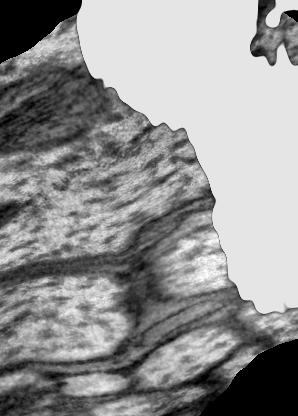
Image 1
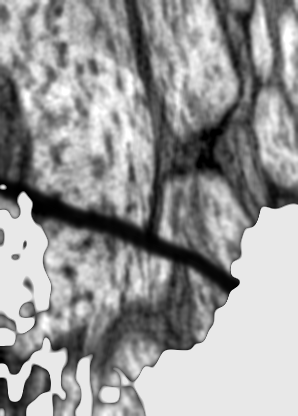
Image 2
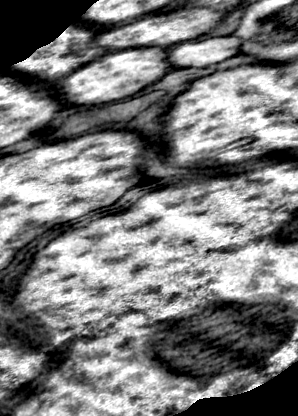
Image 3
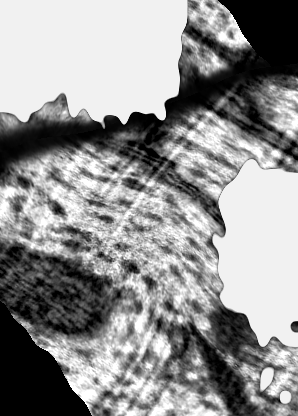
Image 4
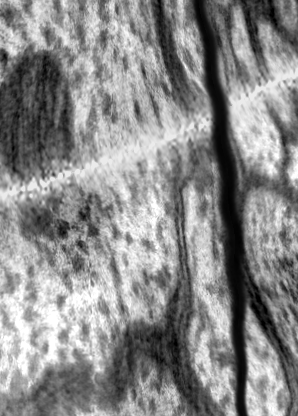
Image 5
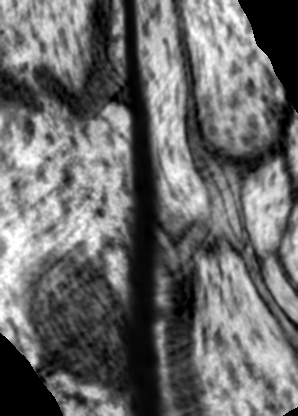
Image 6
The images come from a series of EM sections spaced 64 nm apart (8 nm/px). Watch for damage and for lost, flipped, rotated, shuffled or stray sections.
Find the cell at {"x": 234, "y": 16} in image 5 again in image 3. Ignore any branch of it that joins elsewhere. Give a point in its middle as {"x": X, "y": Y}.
{"x": 200, "y": 53}

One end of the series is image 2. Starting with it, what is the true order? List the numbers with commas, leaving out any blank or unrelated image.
2, 5, 6, 1, 4, 3

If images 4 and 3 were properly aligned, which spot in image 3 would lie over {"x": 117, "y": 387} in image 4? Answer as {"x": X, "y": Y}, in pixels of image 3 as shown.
{"x": 142, "y": 397}

